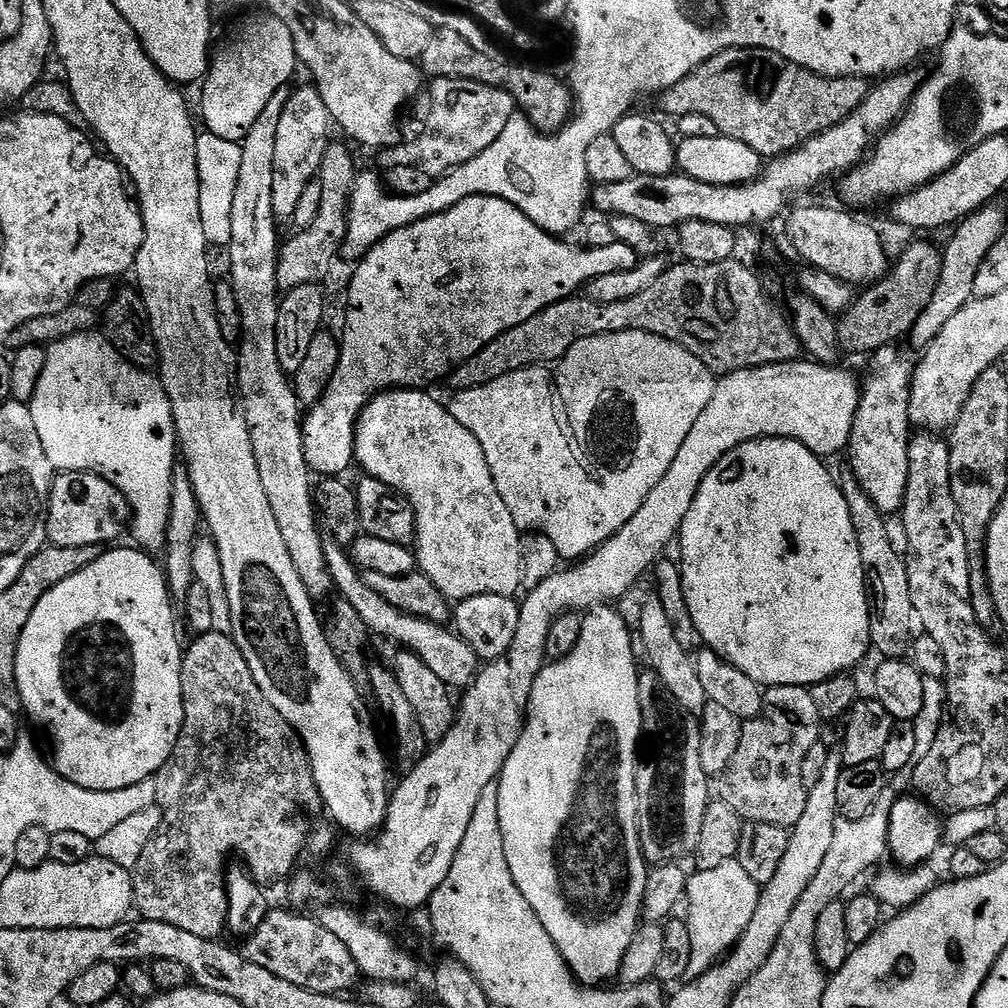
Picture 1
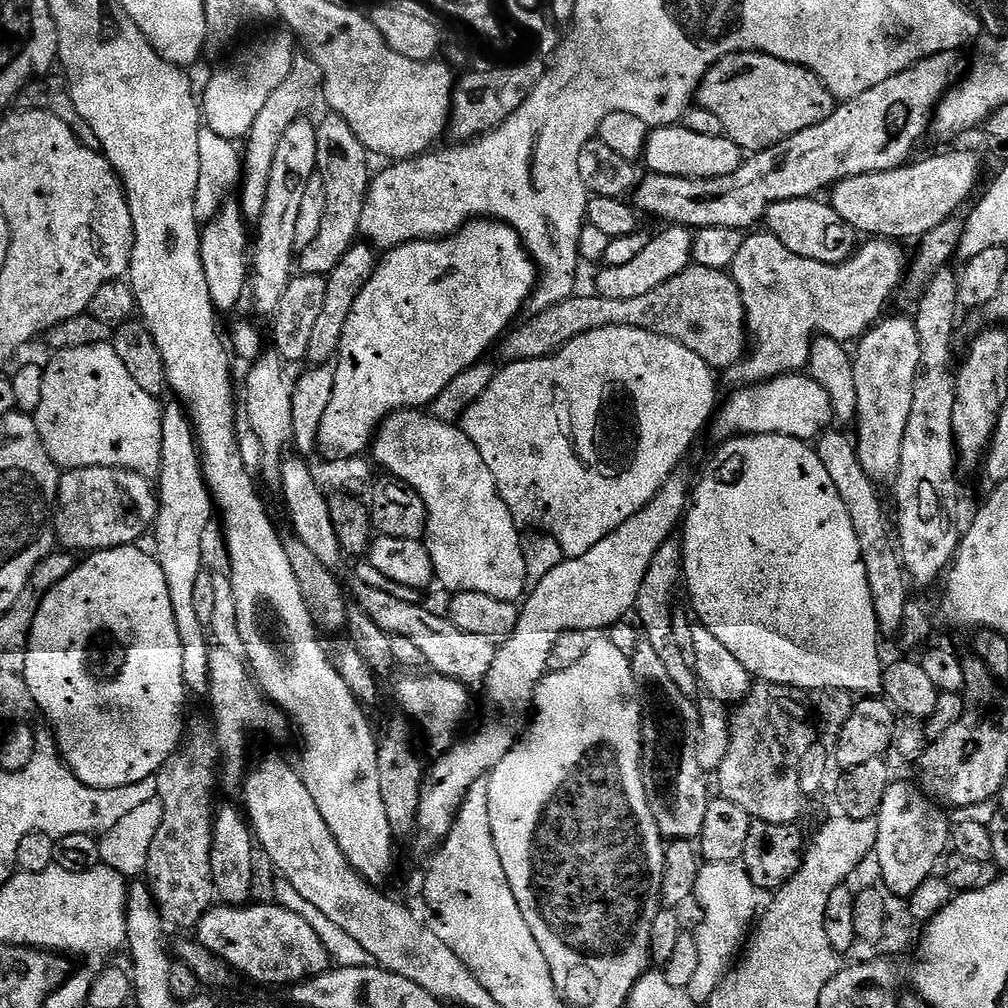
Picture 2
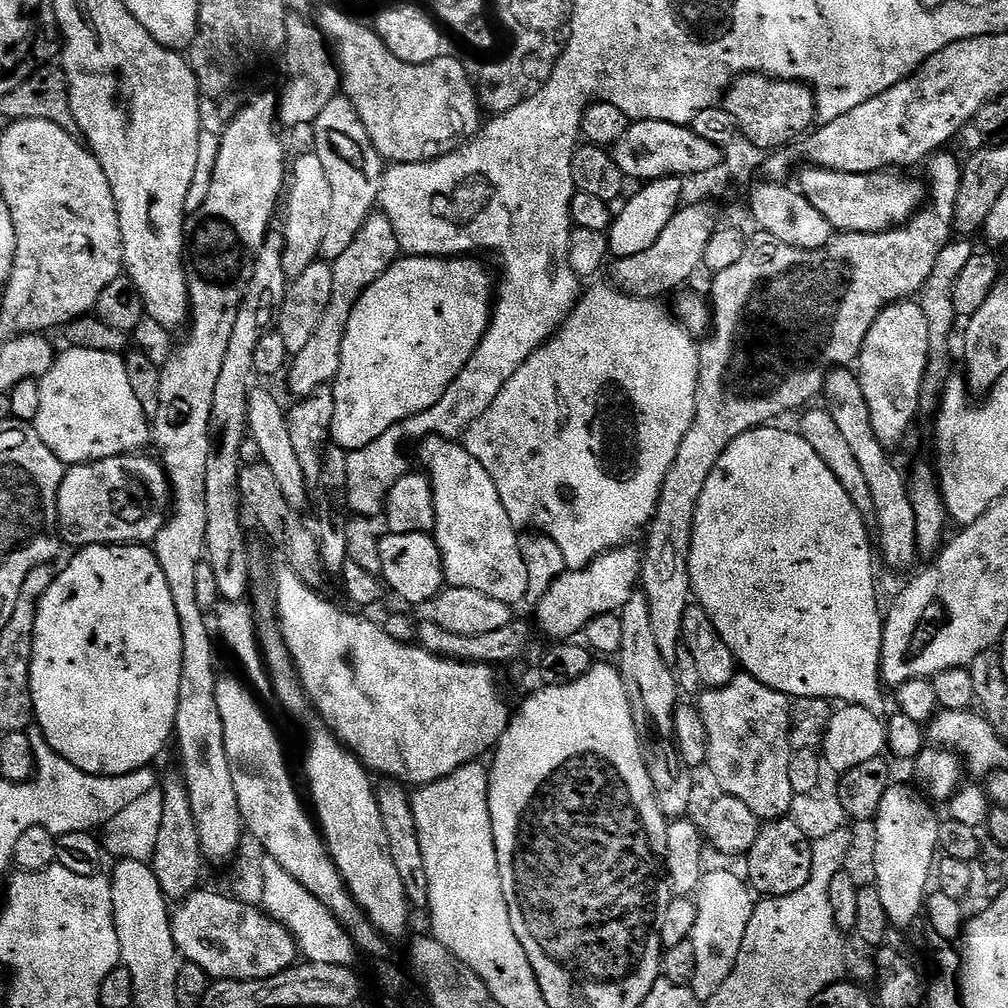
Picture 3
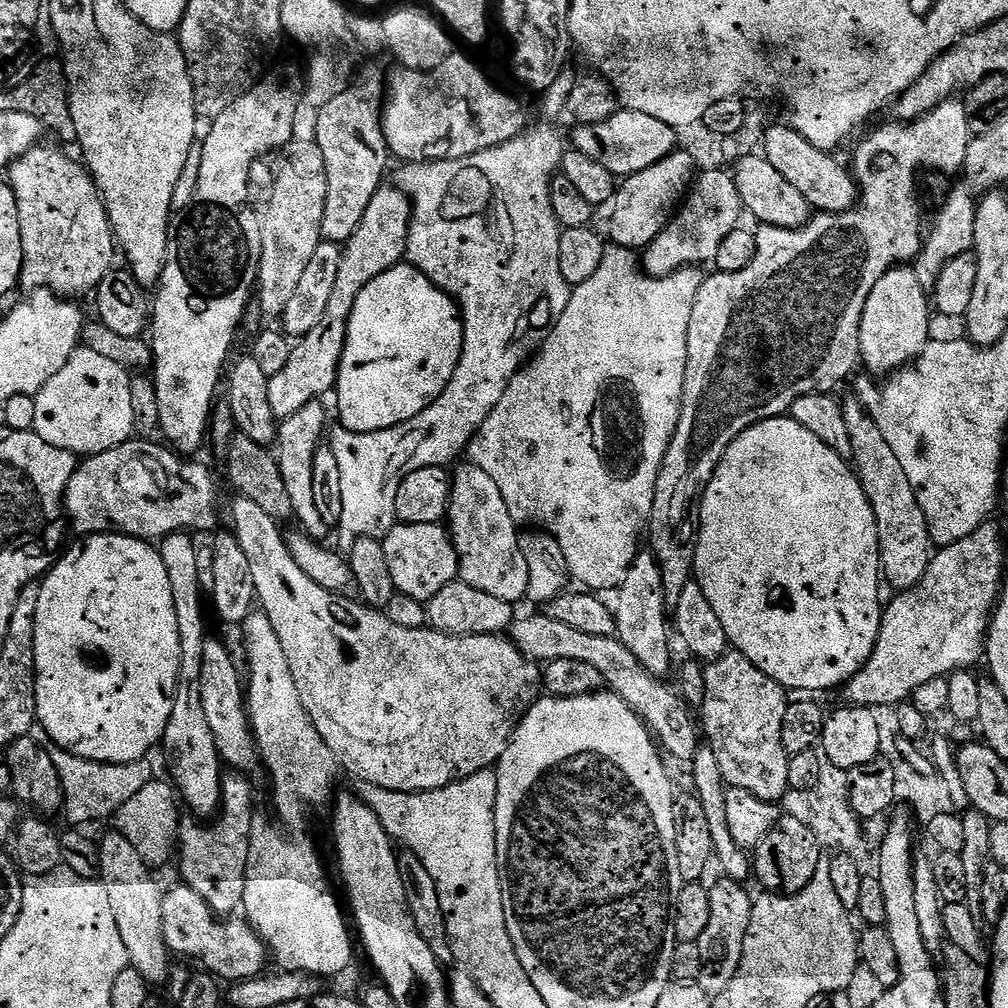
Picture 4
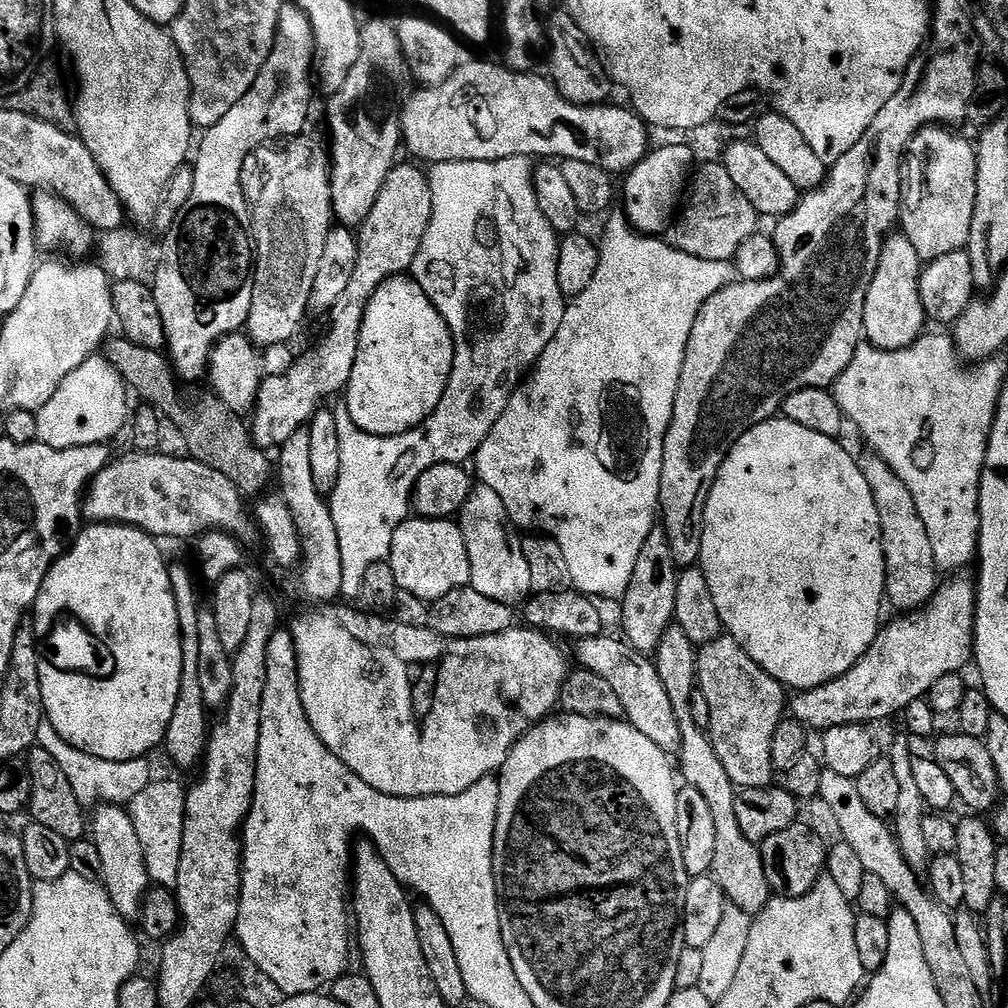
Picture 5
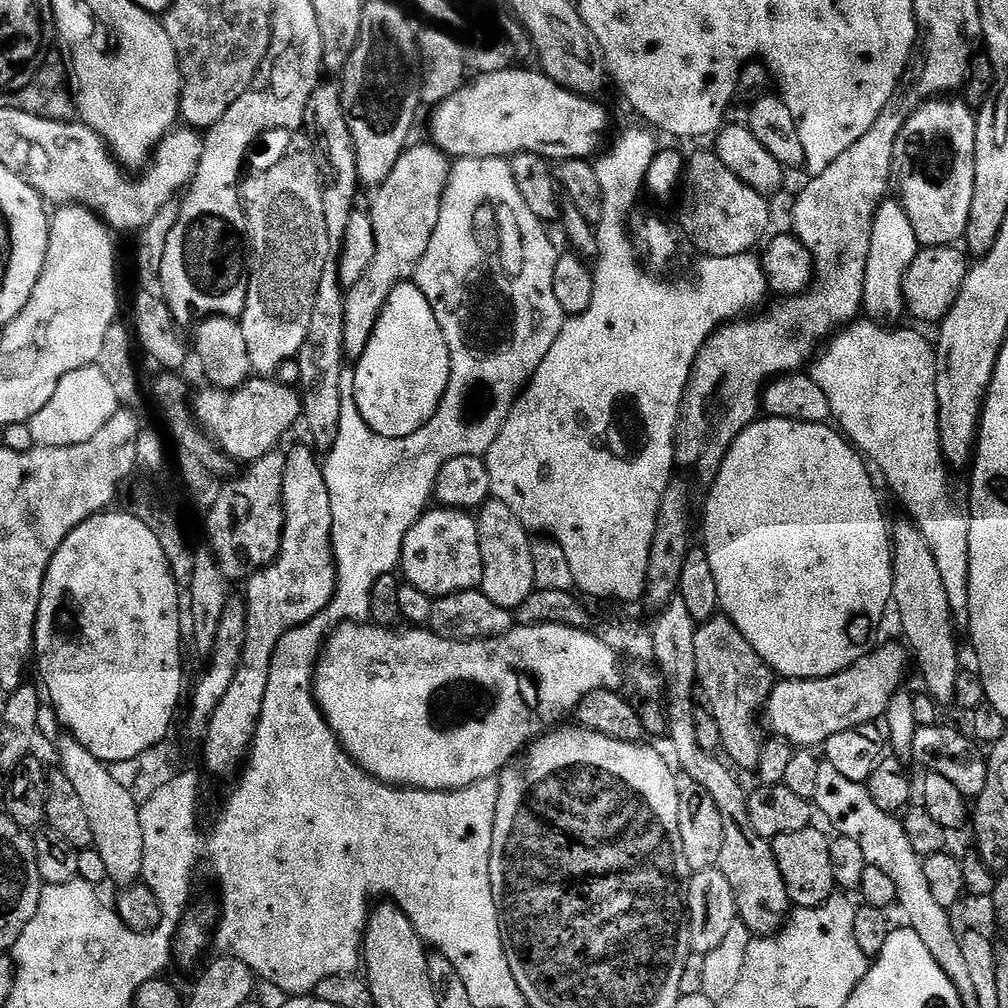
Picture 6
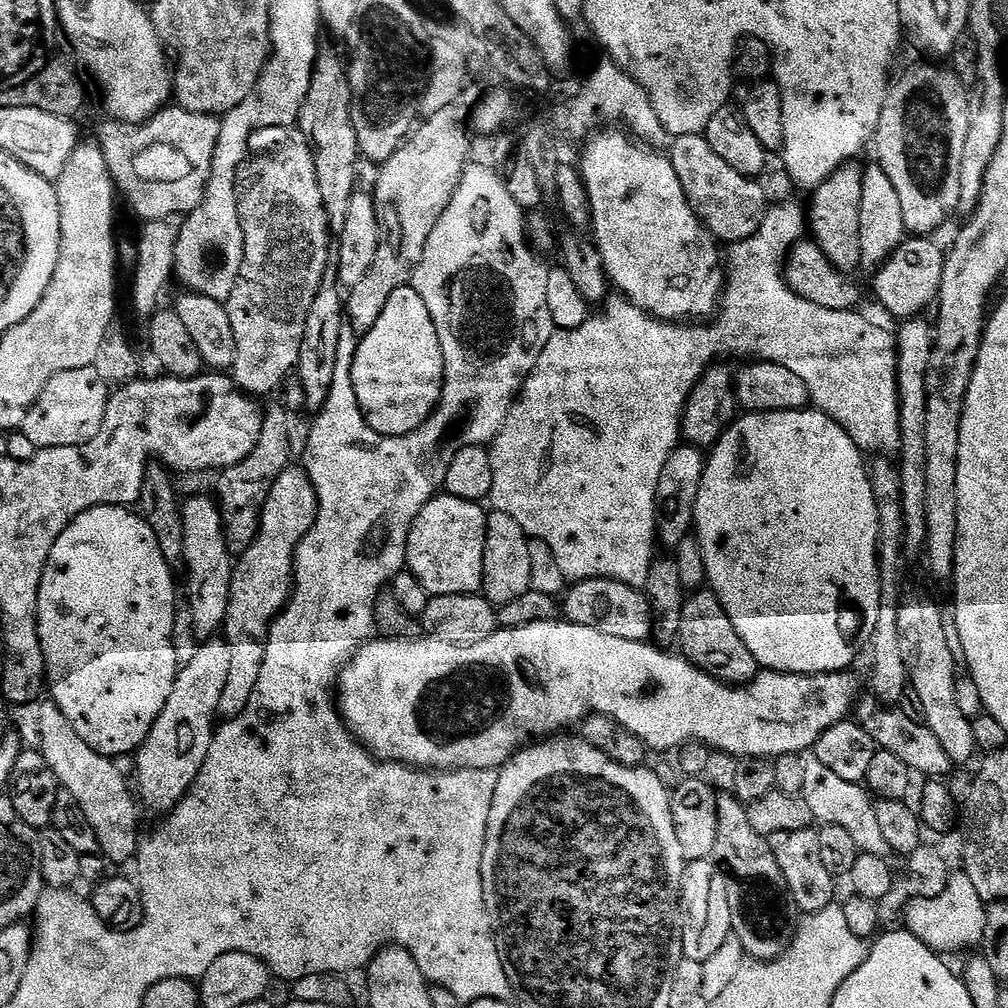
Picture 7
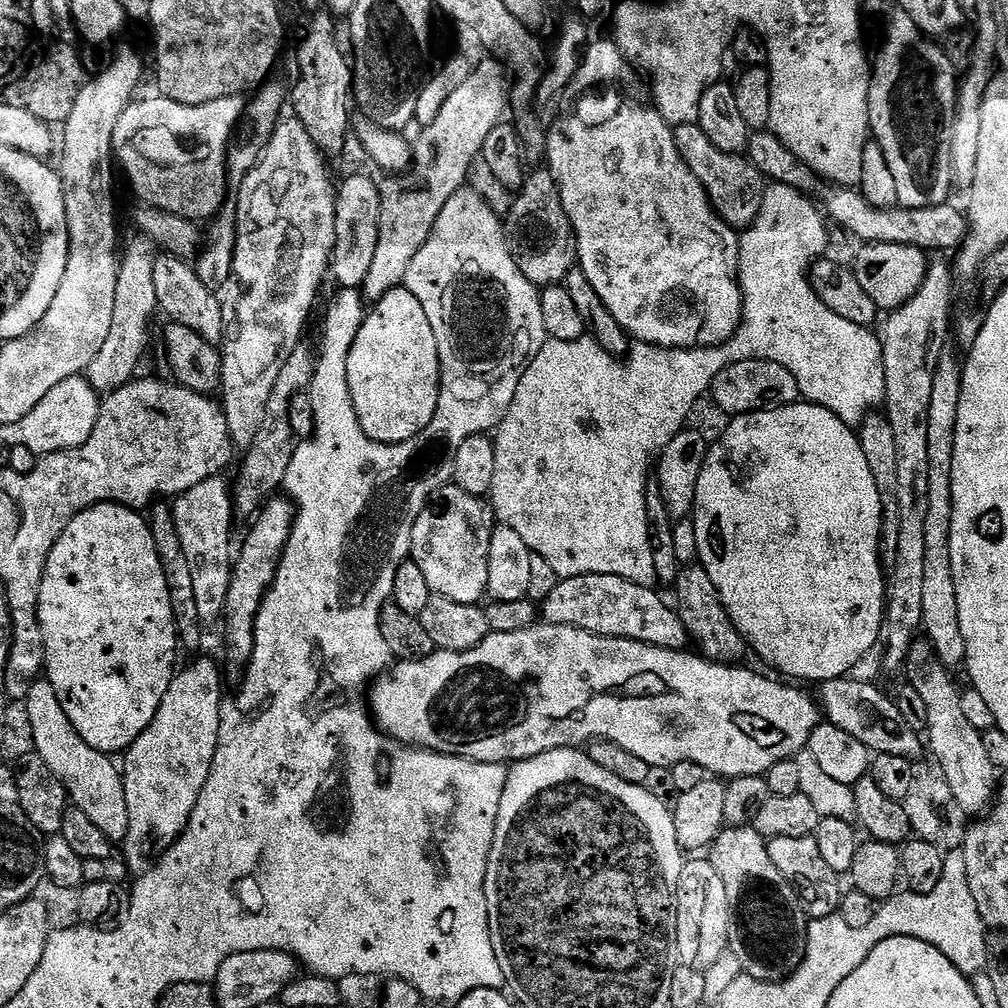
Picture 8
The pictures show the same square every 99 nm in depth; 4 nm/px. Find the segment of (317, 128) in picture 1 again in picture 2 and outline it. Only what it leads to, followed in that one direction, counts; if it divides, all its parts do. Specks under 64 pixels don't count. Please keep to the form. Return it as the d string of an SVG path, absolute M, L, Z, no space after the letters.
M308 118L294 121L282 134L282 140L278 142L274 162L270 166L270 186L266 186L266 206L262 206L262 214L254 228L254 247L250 252L250 300L252 296L252 304L256 307L256 312L260 316L275 317L278 302L282 302L282 294L286 294L286 286L292 281L294 257L298 252L296 242L298 210L302 210L302 198L306 194L308 183L317 175L317 158L316 124L313 121L308 121Z

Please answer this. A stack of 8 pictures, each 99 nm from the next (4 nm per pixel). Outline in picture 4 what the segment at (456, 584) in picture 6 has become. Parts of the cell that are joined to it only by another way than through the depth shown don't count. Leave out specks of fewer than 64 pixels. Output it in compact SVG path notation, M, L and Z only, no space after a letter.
M397 523L382 537L382 543L386 550L386 566L390 566L397 593L427 602L434 598L434 594L438 594L438 590L442 590L442 586L450 586L459 577L460 559L443 523Z

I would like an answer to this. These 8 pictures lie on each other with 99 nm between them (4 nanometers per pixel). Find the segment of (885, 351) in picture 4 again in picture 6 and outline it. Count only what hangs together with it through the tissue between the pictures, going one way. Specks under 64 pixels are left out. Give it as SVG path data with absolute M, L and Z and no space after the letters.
M885 198L876 207L870 234L870 252L866 258L864 274L863 315L872 322L896 322L905 315L904 306L904 272L914 260L921 245L910 226L910 218L904 205L896 198Z

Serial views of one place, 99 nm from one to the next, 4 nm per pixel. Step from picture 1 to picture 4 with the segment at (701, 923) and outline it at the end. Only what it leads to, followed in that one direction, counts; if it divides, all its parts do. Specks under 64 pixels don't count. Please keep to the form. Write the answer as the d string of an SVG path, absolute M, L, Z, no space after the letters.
M720 878L716 885L711 885L708 897L710 898L710 923L706 930L702 930L698 941L702 954L702 970L700 971L699 986L706 990L706 994L715 998L730 986L730 978L738 970L738 962L742 962L742 942L746 942L746 929L750 927L753 897L748 897L743 883Z

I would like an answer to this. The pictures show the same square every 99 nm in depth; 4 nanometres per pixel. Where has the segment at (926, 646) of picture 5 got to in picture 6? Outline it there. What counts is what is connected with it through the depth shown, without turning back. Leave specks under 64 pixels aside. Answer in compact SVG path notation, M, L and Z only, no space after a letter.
M899 643L897 644L884 644L881 648L876 649L873 647L871 650L865 651L864 656L858 662L854 662L846 670L833 676L817 680L781 679L769 692L766 701L768 724L776 731L773 733L793 746L812 750L817 746L823 746L830 738L834 738L834 734L842 734L842 730L854 730L864 724L872 724L876 722L876 719L879 721L885 715L892 696L901 687L900 675L904 672L906 652Z

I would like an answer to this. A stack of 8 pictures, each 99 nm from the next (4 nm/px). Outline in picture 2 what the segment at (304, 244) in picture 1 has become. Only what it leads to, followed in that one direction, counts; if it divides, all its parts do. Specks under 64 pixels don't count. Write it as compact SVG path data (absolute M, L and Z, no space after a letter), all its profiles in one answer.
M328 114L324 121L319 121L316 124L316 141L316 171L319 180L324 183L326 208L318 234L298 252L298 268L305 276L324 276L332 272L334 266L338 266L338 262L348 253L358 236L364 199L368 196L370 183L370 153L362 146L362 142L358 142L354 130L346 126L341 116Z

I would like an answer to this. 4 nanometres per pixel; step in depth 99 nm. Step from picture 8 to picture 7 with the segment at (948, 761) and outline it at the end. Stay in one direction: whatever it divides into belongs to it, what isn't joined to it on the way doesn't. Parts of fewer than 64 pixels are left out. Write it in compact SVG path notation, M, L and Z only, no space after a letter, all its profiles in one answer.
M905 599L898 614L898 638L902 644L902 657L911 695L918 698L924 711L923 723L932 731L934 738L942 742L942 750L950 754L953 765L970 763L978 749L974 742L972 720L964 716L962 710L958 710L958 701L954 695L958 679L958 656L957 653L956 656L952 653L954 640L949 625L948 628L944 625L944 616L940 613L939 606L932 600Z

